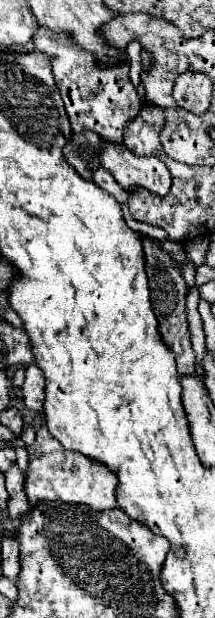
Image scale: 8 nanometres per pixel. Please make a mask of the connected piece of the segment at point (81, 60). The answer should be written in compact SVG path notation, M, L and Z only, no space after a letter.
M38 26L38 34L34 34L34 46L36 50L50 56L56 86L60 88L74 134L92 130L102 140L122 144L126 122L134 118L134 114L138 114L142 108L136 88L128 78L128 66L110 66L110 70L98 70L98 66L94 66L94 58L90 58L86 50L78 50L74 40L66 38L66 32L54 34L52 30L46 30L46 26Z

